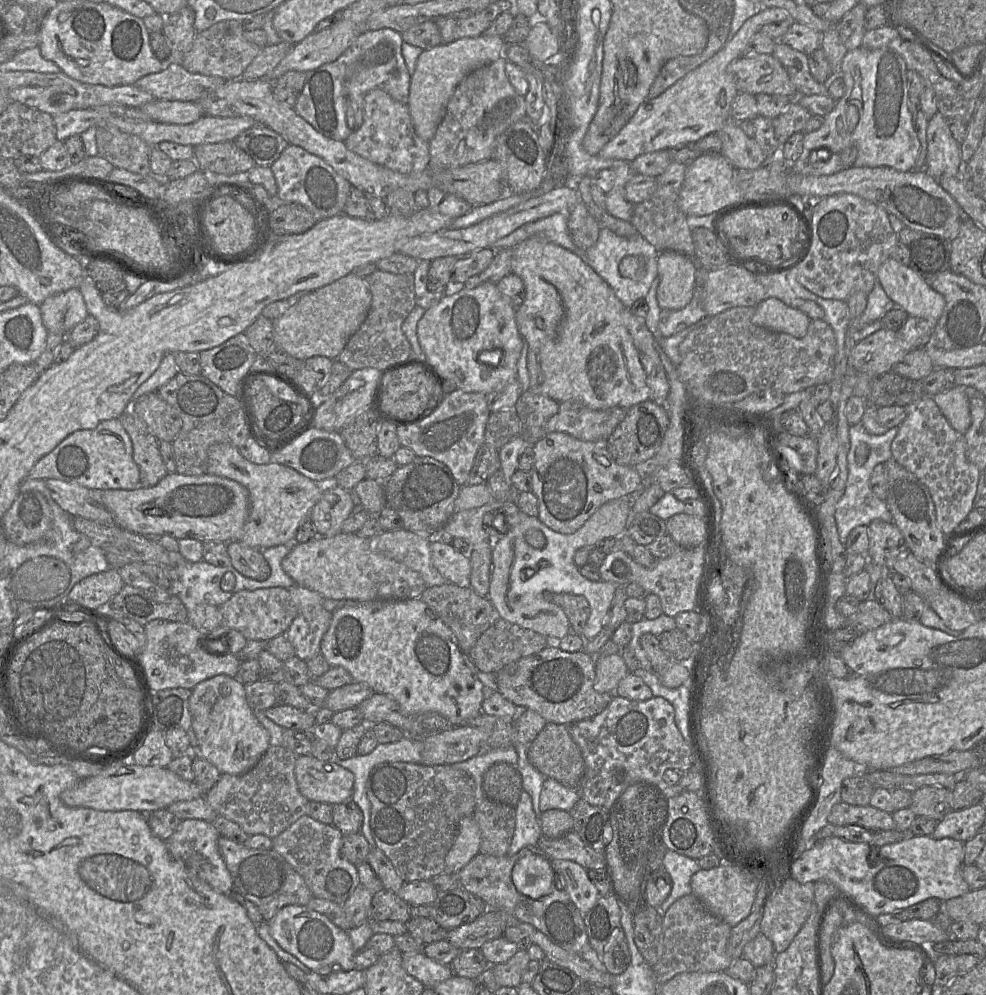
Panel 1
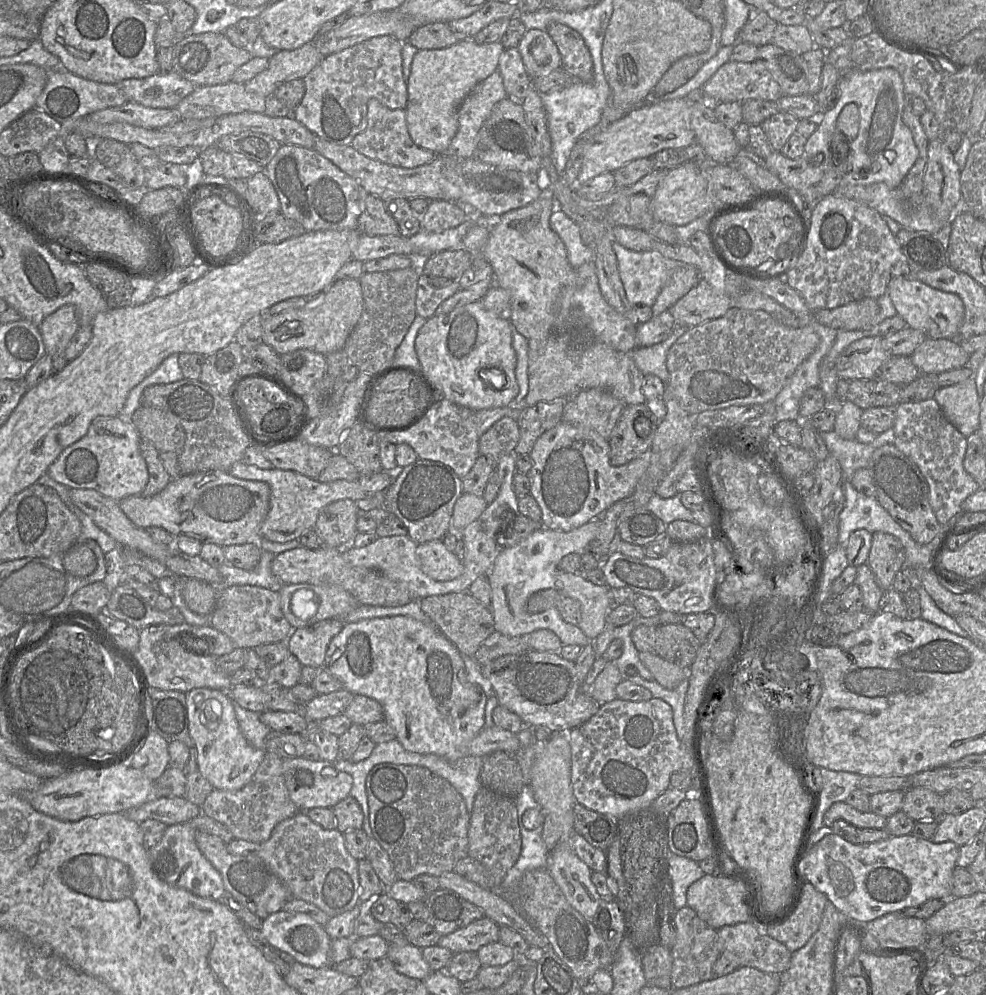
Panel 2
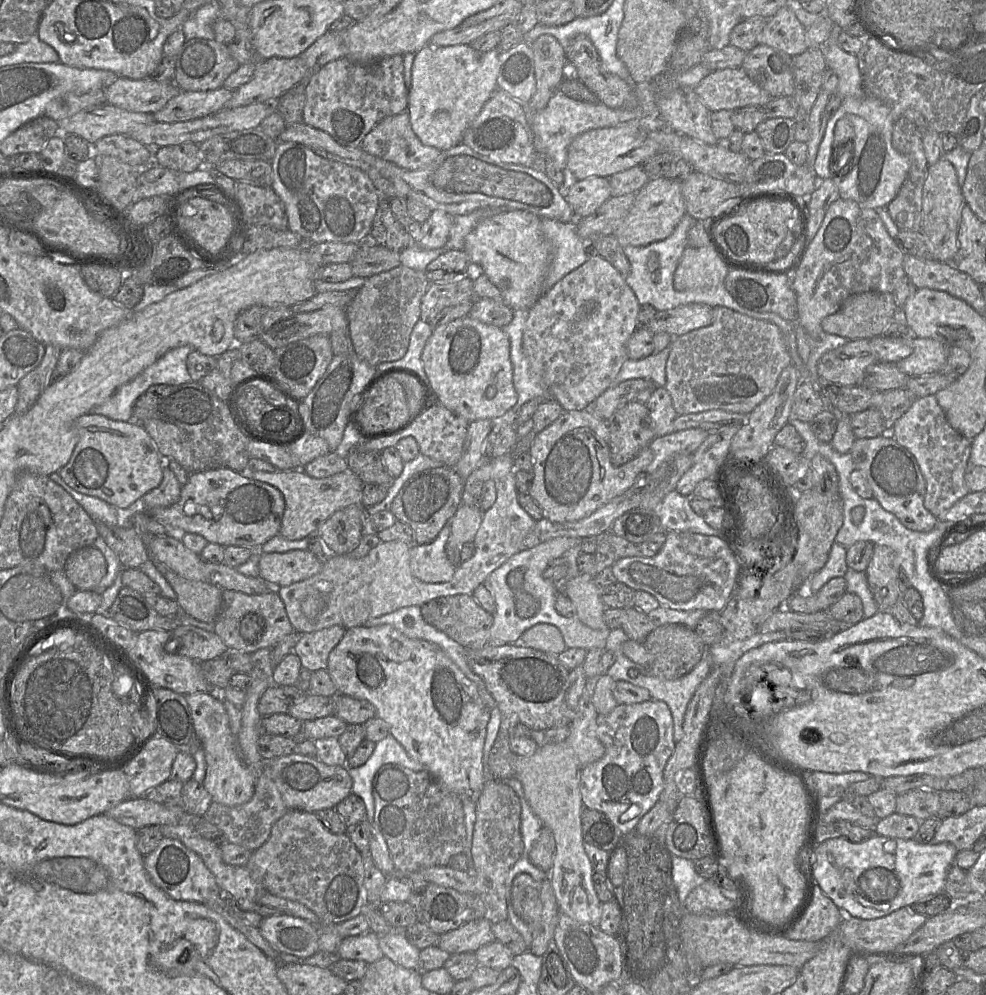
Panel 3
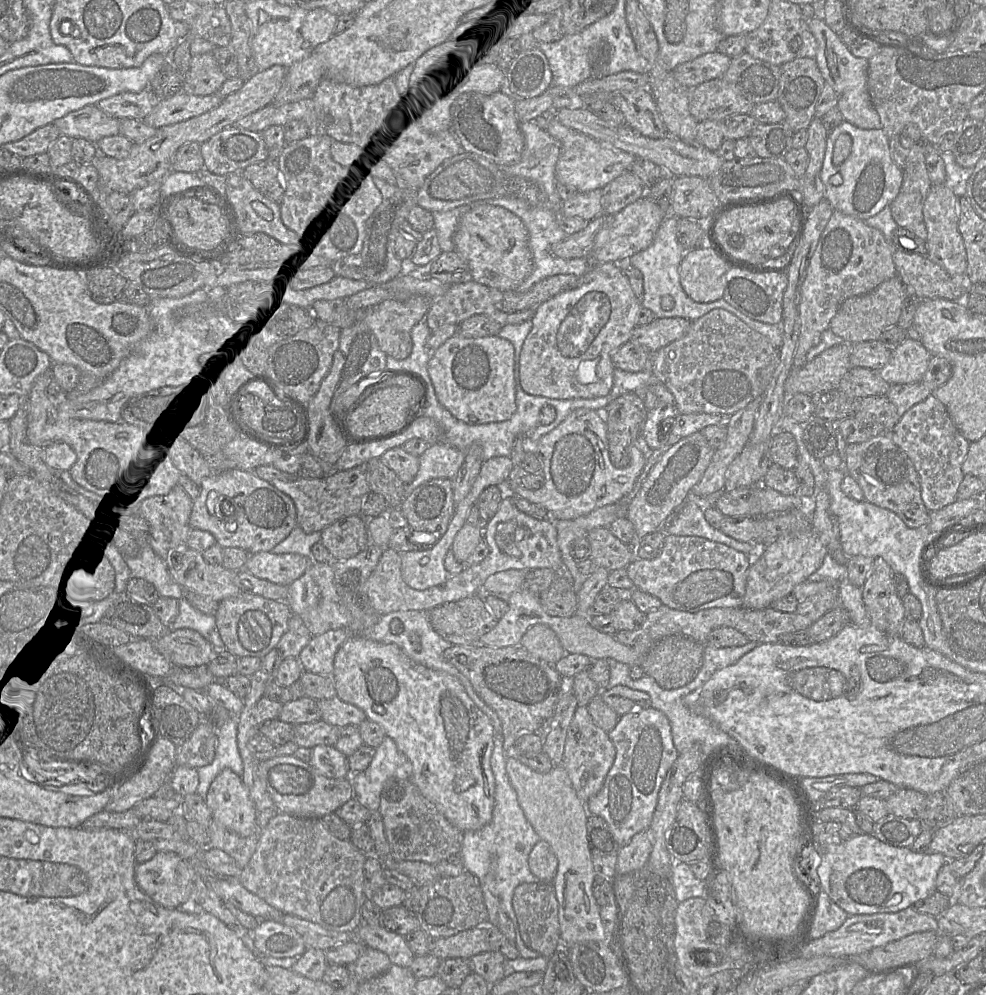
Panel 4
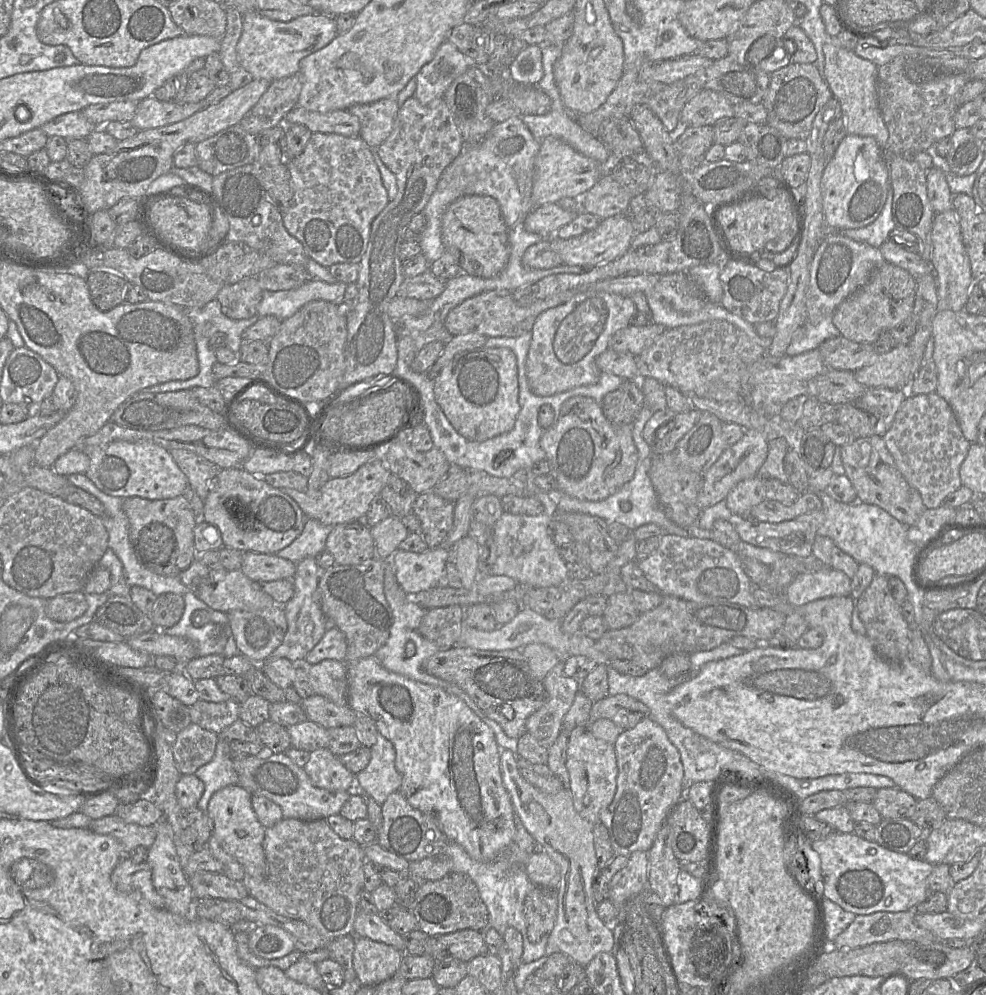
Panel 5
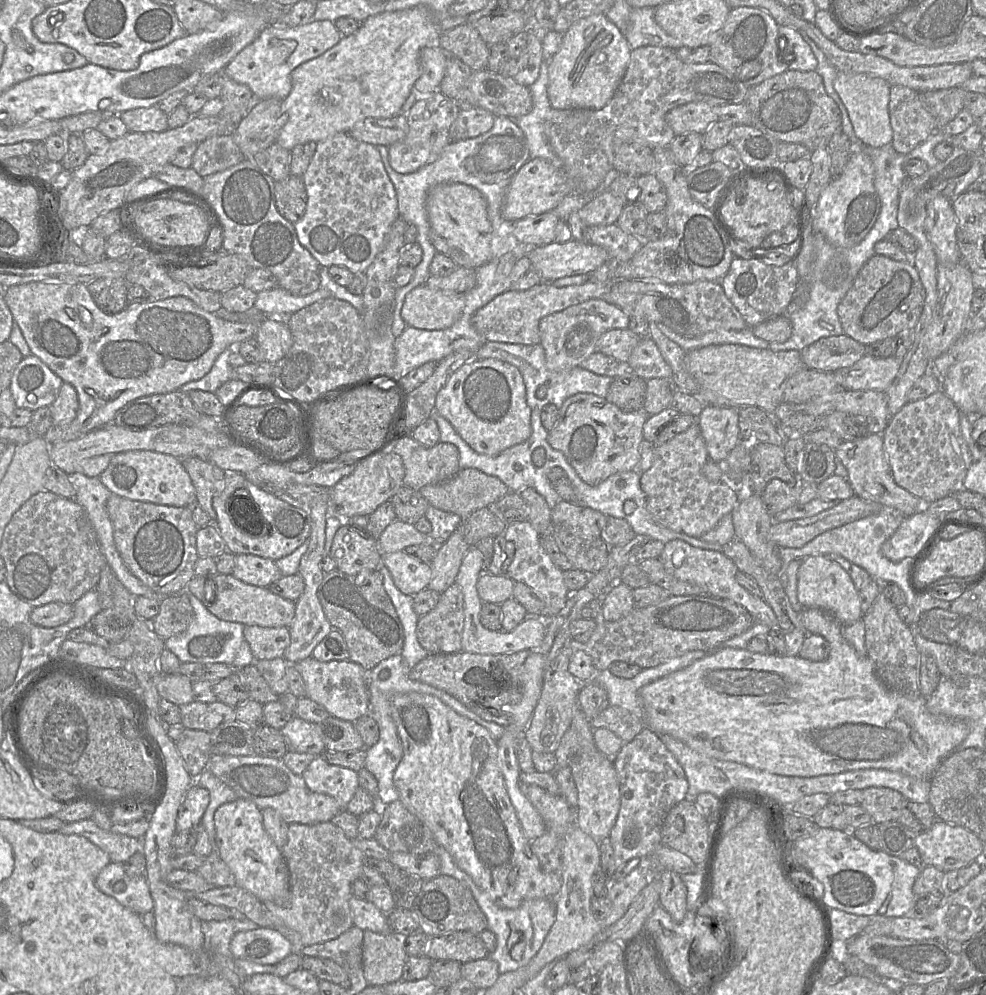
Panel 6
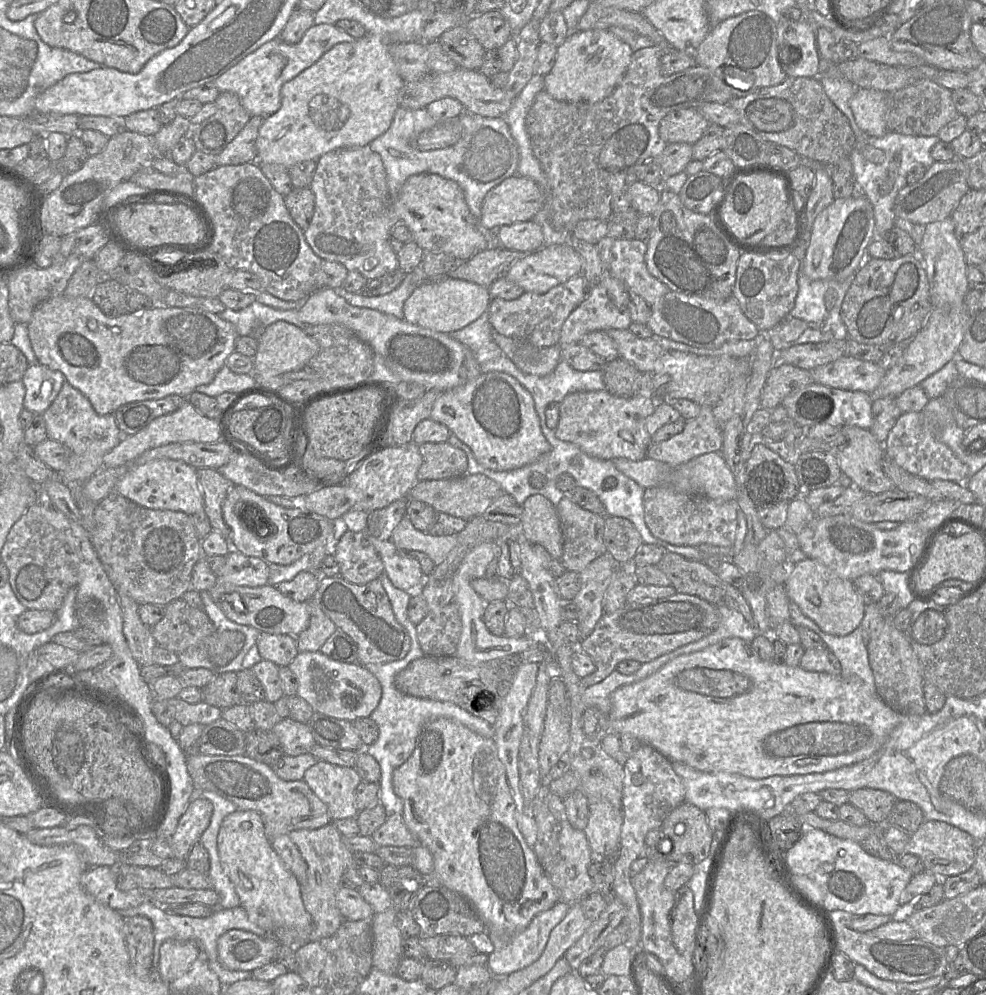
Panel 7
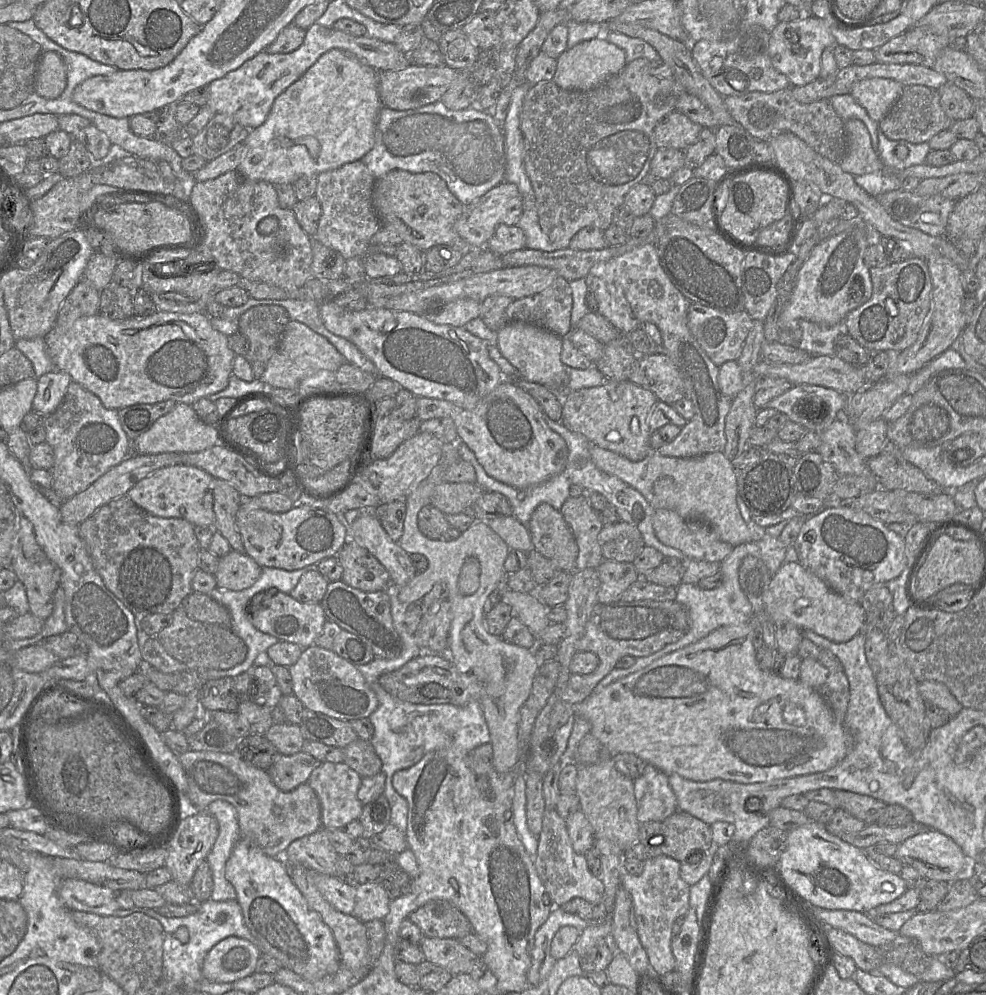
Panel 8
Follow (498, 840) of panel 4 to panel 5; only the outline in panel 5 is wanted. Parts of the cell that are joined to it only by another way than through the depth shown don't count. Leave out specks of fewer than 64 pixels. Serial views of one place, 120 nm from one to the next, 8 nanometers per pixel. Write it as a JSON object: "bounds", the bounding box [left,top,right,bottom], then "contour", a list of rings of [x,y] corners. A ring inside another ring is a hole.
{"bounds":[446,813,548,963],"contour":[[[515,813],[515,834],[510,849],[492,861],[477,861],[472,859],[467,852],[457,843],[451,842],[446,853],[452,858],[452,872],[468,875],[476,884],[480,897],[487,907],[489,914],[489,927],[494,928],[500,935],[504,935],[507,928],[517,929],[523,939],[522,962],[530,963],[545,955],[548,936],[539,942],[533,943],[527,936],[527,924],[524,917],[523,904],[526,896],[534,889],[522,865],[527,858],[536,851],[537,843],[529,834],[518,815]]]}

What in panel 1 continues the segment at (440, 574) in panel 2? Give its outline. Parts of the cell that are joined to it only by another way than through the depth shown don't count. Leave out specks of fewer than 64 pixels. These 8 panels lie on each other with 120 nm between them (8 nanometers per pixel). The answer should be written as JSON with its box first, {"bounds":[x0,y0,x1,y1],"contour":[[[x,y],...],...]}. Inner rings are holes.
{"bounds":[431,538,471,587],"contour":[[[437,538],[431,539],[431,562],[447,582],[461,587],[470,587],[471,562],[469,555],[456,550]]]}

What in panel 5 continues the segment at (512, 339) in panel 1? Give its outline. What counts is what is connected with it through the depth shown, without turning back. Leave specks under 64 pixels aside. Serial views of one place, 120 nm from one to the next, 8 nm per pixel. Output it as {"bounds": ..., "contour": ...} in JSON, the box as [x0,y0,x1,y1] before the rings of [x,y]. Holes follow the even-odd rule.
{"bounds":[434,347,521,442],"contour":[[[504,347],[461,352],[434,377],[434,394],[449,422],[464,438],[483,442],[509,432],[521,409],[516,355]]]}

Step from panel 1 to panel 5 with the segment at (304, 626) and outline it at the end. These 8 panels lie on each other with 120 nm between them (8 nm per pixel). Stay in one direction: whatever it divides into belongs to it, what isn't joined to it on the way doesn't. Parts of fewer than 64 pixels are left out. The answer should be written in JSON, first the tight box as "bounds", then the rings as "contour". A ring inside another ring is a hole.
{"bounds":[304,626,347,665],"contour":[[[329,626],[321,640],[307,654],[304,665],[314,665],[323,660],[346,662],[347,640],[345,634],[334,626]]]}

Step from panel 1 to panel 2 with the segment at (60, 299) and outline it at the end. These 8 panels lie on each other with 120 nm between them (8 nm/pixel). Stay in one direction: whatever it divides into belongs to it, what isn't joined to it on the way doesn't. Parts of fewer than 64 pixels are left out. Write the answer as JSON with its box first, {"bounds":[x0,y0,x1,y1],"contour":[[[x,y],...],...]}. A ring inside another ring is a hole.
{"bounds":[38,304,79,357],"contour":[[[66,304],[43,319],[38,326],[45,351],[51,357],[64,354],[66,347],[79,329],[77,312]]]}

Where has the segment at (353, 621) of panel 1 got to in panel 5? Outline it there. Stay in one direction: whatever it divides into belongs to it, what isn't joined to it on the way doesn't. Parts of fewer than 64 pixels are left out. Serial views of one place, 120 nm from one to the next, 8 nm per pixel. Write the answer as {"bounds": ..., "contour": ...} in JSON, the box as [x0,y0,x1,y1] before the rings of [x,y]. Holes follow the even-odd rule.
{"bounds":[347,655,515,861],"contour":[[[375,655],[347,663],[348,672],[348,706],[358,715],[370,717],[378,732],[387,738],[395,748],[395,767],[402,776],[402,784],[399,791],[407,802],[414,808],[433,814],[441,830],[451,842],[459,844],[467,854],[477,861],[492,861],[510,849],[515,834],[515,811],[510,796],[503,784],[500,768],[500,747],[498,746],[492,729],[486,725],[467,705],[457,697],[440,687],[424,684],[416,680],[405,677],[401,674],[391,672],[384,668]]]}

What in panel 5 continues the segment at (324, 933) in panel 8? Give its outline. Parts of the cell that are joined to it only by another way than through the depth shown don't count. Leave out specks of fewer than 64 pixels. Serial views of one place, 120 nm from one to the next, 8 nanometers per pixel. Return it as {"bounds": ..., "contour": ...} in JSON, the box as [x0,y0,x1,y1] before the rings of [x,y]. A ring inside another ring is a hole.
{"bounds":[207,784,267,878],"contour":[[[239,784],[226,786],[212,795],[207,814],[212,822],[212,835],[223,849],[242,865],[245,874],[255,878],[264,878],[267,871],[263,849],[266,828],[258,820],[251,798],[251,793]]]}

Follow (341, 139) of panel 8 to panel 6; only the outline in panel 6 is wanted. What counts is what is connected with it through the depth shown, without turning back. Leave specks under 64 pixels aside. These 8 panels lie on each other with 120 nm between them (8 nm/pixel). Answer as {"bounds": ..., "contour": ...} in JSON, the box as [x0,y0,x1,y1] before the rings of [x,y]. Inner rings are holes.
{"bounds":[276,7,441,151],"contour":[[[413,7],[393,12],[382,12],[368,17],[358,30],[324,52],[322,55],[297,66],[291,73],[292,89],[283,101],[285,123],[276,143],[291,151],[307,142],[319,142],[337,133],[347,133],[355,123],[366,118],[396,116],[421,75],[420,51],[436,44],[441,31],[425,7]]]}

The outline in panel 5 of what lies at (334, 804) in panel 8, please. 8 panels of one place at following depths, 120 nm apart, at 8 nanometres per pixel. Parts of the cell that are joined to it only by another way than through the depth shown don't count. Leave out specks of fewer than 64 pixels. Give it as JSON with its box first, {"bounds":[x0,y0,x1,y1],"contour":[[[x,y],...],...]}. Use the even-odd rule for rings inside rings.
{"bounds":[304,748,356,791],"contour":[[[328,748],[310,753],[304,766],[306,774],[316,787],[329,791],[349,791],[355,786],[356,775],[350,772]]]}

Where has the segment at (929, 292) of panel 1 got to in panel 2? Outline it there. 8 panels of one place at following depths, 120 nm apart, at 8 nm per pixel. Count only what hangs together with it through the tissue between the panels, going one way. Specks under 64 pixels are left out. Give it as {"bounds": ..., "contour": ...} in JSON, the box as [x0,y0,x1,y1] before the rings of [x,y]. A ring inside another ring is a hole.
{"bounds":[887,277,964,339],"contour":[[[892,277],[887,285],[887,293],[893,302],[897,314],[903,318],[907,326],[922,331],[928,338],[932,339],[957,339],[960,325],[964,318],[964,304],[962,299],[949,292],[944,292],[911,277]]]}

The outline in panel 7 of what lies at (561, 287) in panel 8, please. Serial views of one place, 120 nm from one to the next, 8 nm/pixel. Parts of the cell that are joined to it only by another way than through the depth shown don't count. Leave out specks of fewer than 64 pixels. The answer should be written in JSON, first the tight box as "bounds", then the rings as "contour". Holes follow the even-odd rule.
{"bounds":[488,284,576,349],"contour":[[[562,284],[544,294],[524,292],[514,300],[491,299],[488,320],[493,331],[542,349],[558,345],[563,323],[576,307],[573,294]]]}

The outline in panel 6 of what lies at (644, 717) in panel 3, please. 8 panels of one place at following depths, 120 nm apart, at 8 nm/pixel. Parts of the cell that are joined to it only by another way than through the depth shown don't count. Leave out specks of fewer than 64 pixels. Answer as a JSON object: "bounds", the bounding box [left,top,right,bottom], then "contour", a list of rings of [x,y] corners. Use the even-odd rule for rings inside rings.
{"bounds":[609,727,689,868],"contour":[[[647,727],[631,742],[623,744],[615,757],[614,767],[620,786],[620,808],[609,839],[616,868],[619,868],[633,858],[649,858],[662,844],[663,821],[676,804],[685,800],[689,785],[674,755]]]}

